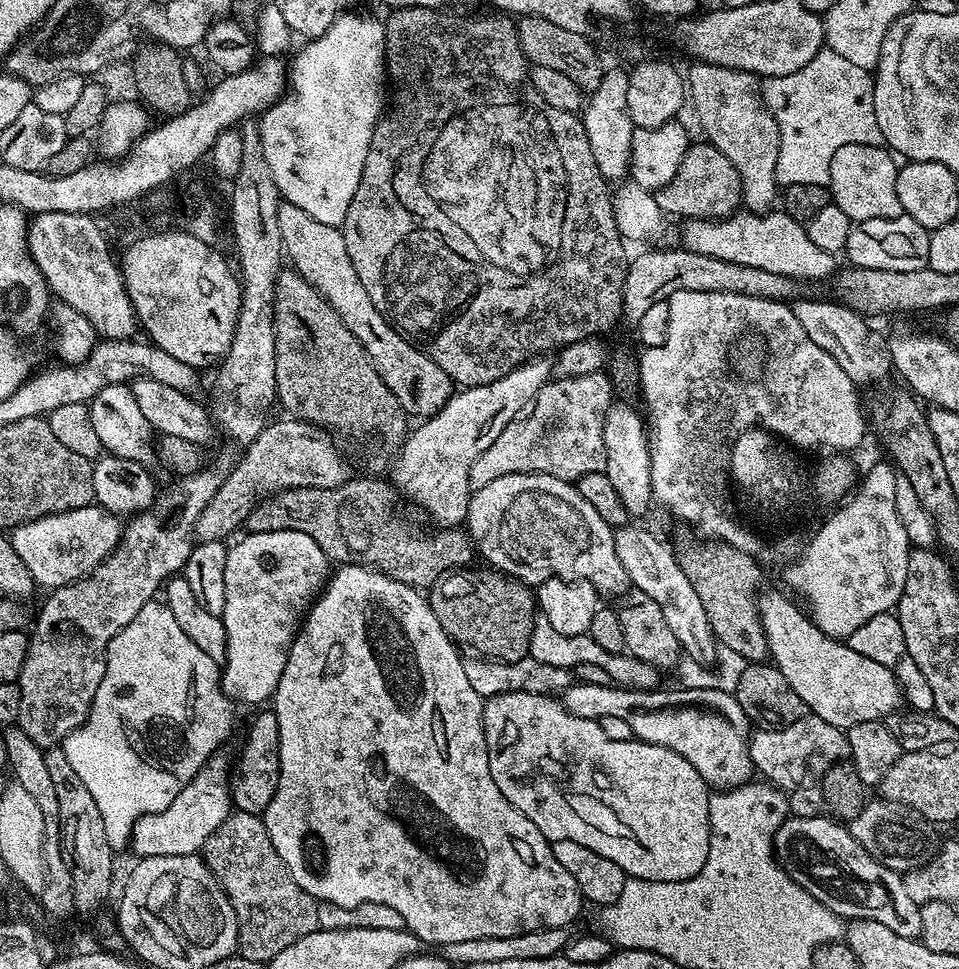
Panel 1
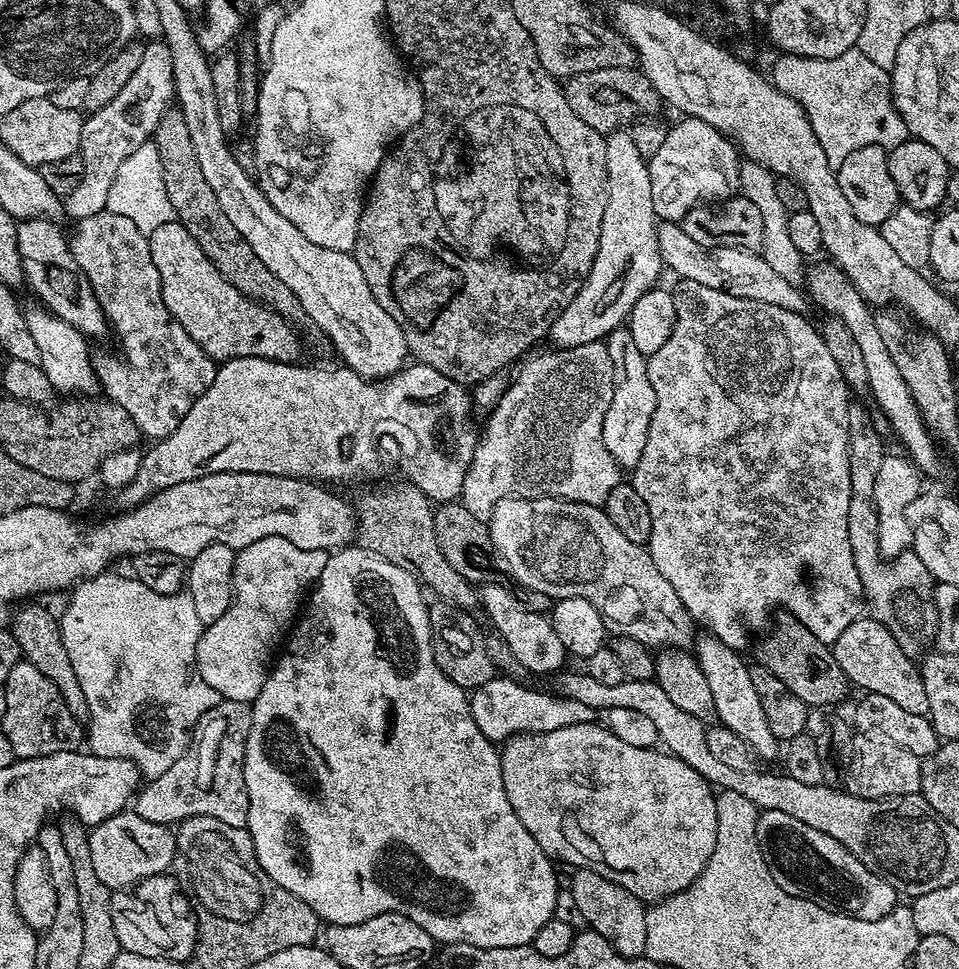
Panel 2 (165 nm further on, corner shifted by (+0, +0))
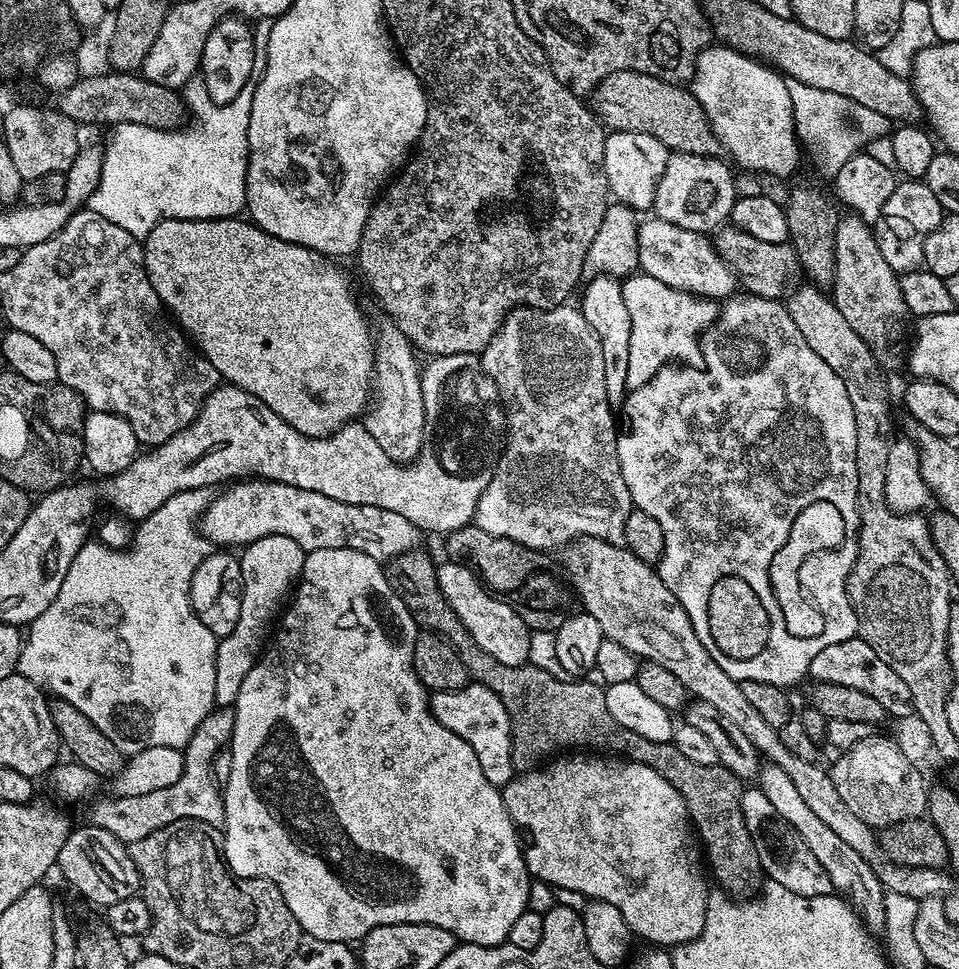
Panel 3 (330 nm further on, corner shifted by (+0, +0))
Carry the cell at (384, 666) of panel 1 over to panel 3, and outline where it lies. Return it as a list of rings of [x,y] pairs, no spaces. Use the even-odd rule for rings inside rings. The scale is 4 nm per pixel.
[[[319,548],[305,555],[304,569],[300,575],[298,587],[295,589],[286,611],[279,617],[278,627],[275,629],[266,650],[261,652],[260,659],[257,660],[254,667],[250,670],[250,674],[246,674],[246,682],[242,682],[242,690],[238,690],[238,698],[234,705],[234,730],[232,731],[232,739],[230,741],[232,765],[228,768],[228,785],[225,783],[222,788],[222,795],[224,797],[222,859],[233,877],[244,880],[257,876],[258,878],[269,879],[270,882],[274,882],[275,890],[280,892],[285,906],[289,908],[291,914],[294,914],[294,918],[299,922],[302,932],[314,939],[325,939],[328,942],[340,943],[359,942],[363,940],[371,928],[377,928],[378,926],[429,924],[430,926],[442,926],[442,930],[450,930],[450,934],[454,934],[457,941],[465,944],[498,947],[499,944],[507,941],[515,920],[521,917],[524,911],[528,910],[528,895],[530,894],[532,880],[529,877],[528,867],[524,861],[522,836],[516,827],[516,823],[513,822],[506,810],[503,791],[497,785],[486,782],[486,774],[482,774],[482,766],[478,766],[478,754],[474,754],[470,742],[466,742],[462,738],[458,738],[458,734],[446,730],[446,726],[442,726],[442,722],[438,722],[432,716],[430,711],[430,693],[418,678],[418,674],[414,670],[414,662],[412,661],[417,635],[418,625],[416,619],[410,614],[406,602],[400,597],[396,587],[388,581],[388,573],[382,567],[381,561],[370,558],[358,550],[350,550],[349,548]]]

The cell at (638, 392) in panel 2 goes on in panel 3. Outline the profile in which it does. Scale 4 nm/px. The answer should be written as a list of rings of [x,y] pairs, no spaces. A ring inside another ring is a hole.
[[[601,274],[587,282],[589,284],[584,290],[580,309],[602,346],[607,398],[616,408],[624,402],[628,390],[626,373],[630,356],[630,314],[626,308],[623,285],[617,277]]]

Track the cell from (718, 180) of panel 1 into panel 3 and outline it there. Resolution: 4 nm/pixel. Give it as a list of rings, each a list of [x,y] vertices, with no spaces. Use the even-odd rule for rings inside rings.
[[[721,226],[715,229],[714,243],[717,254],[734,269],[737,277],[742,281],[743,291],[749,296],[780,300],[787,297],[793,287],[792,279],[796,275],[798,277],[801,275],[802,269],[791,243],[761,242],[753,235],[746,234],[746,230],[731,226]]]

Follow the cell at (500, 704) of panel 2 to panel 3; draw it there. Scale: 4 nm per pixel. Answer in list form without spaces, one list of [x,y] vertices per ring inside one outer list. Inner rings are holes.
[[[470,682],[453,692],[433,692],[430,696],[430,711],[438,722],[442,722],[442,726],[446,726],[446,730],[470,742],[474,754],[478,754],[478,766],[482,766],[486,782],[503,786],[512,781],[512,723],[502,698],[498,698],[494,690],[482,683]]]

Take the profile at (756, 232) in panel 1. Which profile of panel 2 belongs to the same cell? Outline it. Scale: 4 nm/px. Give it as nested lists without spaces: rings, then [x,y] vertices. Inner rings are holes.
[[[828,262],[816,264],[813,268],[811,265],[807,269],[806,292],[813,305],[816,303],[822,311],[828,312],[824,314],[846,322],[846,330],[850,330],[858,346],[862,346],[862,359],[866,365],[866,378],[868,379],[866,386],[870,392],[872,390],[881,414],[888,419],[893,434],[904,443],[903,451],[908,459],[925,477],[934,475],[940,468],[939,450],[941,449],[938,447],[938,441],[924,425],[924,419],[910,394],[910,388],[906,386],[906,381],[898,371],[898,366],[894,366],[894,358],[890,358],[890,349],[886,347],[886,342],[882,339],[882,330],[877,317],[875,315],[872,317],[873,309],[868,301],[852,285],[852,280],[846,278],[846,274],[840,268]]]

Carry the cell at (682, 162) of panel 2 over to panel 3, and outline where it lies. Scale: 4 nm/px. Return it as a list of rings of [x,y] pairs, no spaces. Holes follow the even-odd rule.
[[[671,153],[654,194],[652,208],[655,215],[666,222],[674,222],[674,226],[682,226],[682,230],[694,230],[701,234],[721,227],[731,217],[732,207],[738,199],[736,180],[731,172],[733,169],[721,160],[715,156]]]

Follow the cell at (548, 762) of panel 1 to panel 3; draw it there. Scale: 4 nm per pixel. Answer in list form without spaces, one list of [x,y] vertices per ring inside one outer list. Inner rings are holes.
[[[560,754],[551,762],[533,768],[531,772],[521,772],[513,775],[512,781],[503,785],[504,805],[510,814],[510,818],[516,823],[517,829],[523,830],[526,836],[526,831],[528,831],[528,836],[532,839],[529,844],[527,841],[524,848],[524,861],[528,867],[529,877],[544,880],[556,890],[565,888],[568,892],[581,892],[584,898],[588,900],[610,902],[610,906],[616,906],[622,912],[622,918],[626,918],[626,926],[632,931],[633,937],[640,939],[641,936],[642,939],[649,940],[649,945],[675,946],[685,944],[696,938],[702,932],[702,926],[706,926],[709,894],[709,889],[704,888],[706,872],[702,867],[701,849],[694,846],[694,844],[692,848],[691,842],[688,841],[690,821],[686,802],[682,798],[682,794],[678,794],[678,790],[674,790],[674,786],[670,786],[670,782],[666,782],[666,778],[662,778],[662,774],[658,774],[658,770],[650,770],[650,766],[642,766],[633,760],[623,758],[599,760],[596,756],[599,755]]]

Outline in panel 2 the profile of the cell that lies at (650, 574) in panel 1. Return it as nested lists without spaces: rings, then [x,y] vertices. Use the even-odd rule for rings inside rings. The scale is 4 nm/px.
[[[700,634],[694,640],[694,657],[700,664],[702,674],[706,674],[706,682],[710,685],[710,695],[714,697],[716,720],[725,724],[742,742],[746,742],[757,757],[764,760],[777,759],[778,741],[766,722],[766,714],[762,711],[762,702],[754,690],[754,682],[750,682],[750,664],[743,660],[741,653],[735,648],[723,644],[717,636]]]

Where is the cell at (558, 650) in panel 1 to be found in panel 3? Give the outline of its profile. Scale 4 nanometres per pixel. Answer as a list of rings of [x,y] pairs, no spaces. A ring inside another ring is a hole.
[[[455,562],[441,563],[436,570],[438,586],[444,595],[445,602],[452,607],[454,614],[462,622],[462,626],[474,638],[474,642],[490,658],[494,658],[502,666],[525,667],[529,663],[530,642],[532,632],[528,627],[528,621],[520,616],[507,604],[507,599],[493,594],[482,583],[479,576],[466,564]]]

